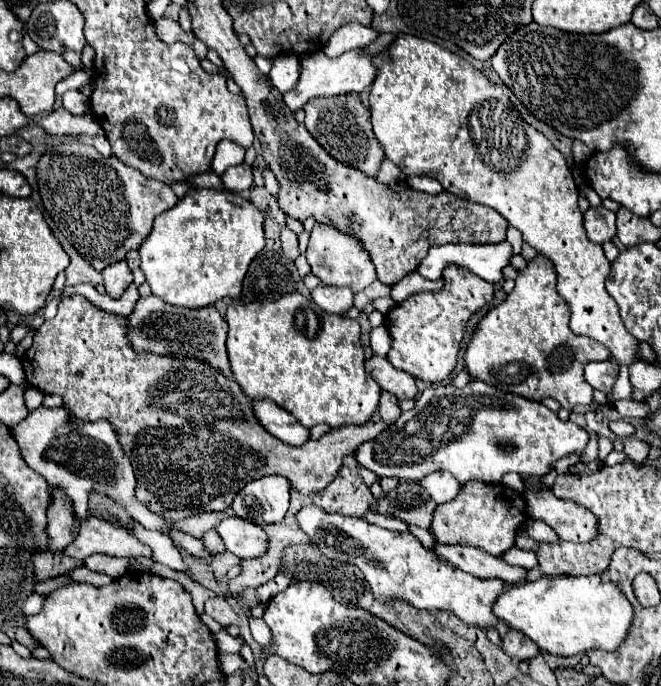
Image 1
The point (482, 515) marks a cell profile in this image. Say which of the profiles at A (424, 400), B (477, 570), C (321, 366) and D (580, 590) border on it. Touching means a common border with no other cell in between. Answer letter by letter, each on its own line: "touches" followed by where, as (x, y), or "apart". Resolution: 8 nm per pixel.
A: touches (482, 482)
B: touches (471, 546)
C: apart
D: apart

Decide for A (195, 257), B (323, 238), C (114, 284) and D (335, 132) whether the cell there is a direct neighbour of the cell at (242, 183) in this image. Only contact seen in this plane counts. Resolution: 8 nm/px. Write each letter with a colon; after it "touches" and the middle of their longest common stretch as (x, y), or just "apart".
A: touches (231, 190)
B: apart
C: apart
D: apart

